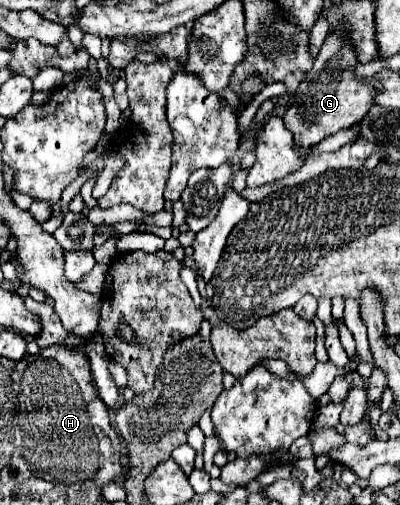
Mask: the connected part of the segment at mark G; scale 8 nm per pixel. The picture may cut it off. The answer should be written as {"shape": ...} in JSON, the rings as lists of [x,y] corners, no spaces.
{"shape":[[[343,29],[329,33],[313,63],[311,73],[307,73],[305,81],[299,85],[293,103],[283,117],[285,127],[295,137],[293,141],[299,157],[305,159],[309,151],[325,137],[357,125],[373,105],[373,97],[379,91],[379,85],[361,83],[355,75],[357,65],[359,61],[355,57],[355,49],[351,49],[347,33]]]}

